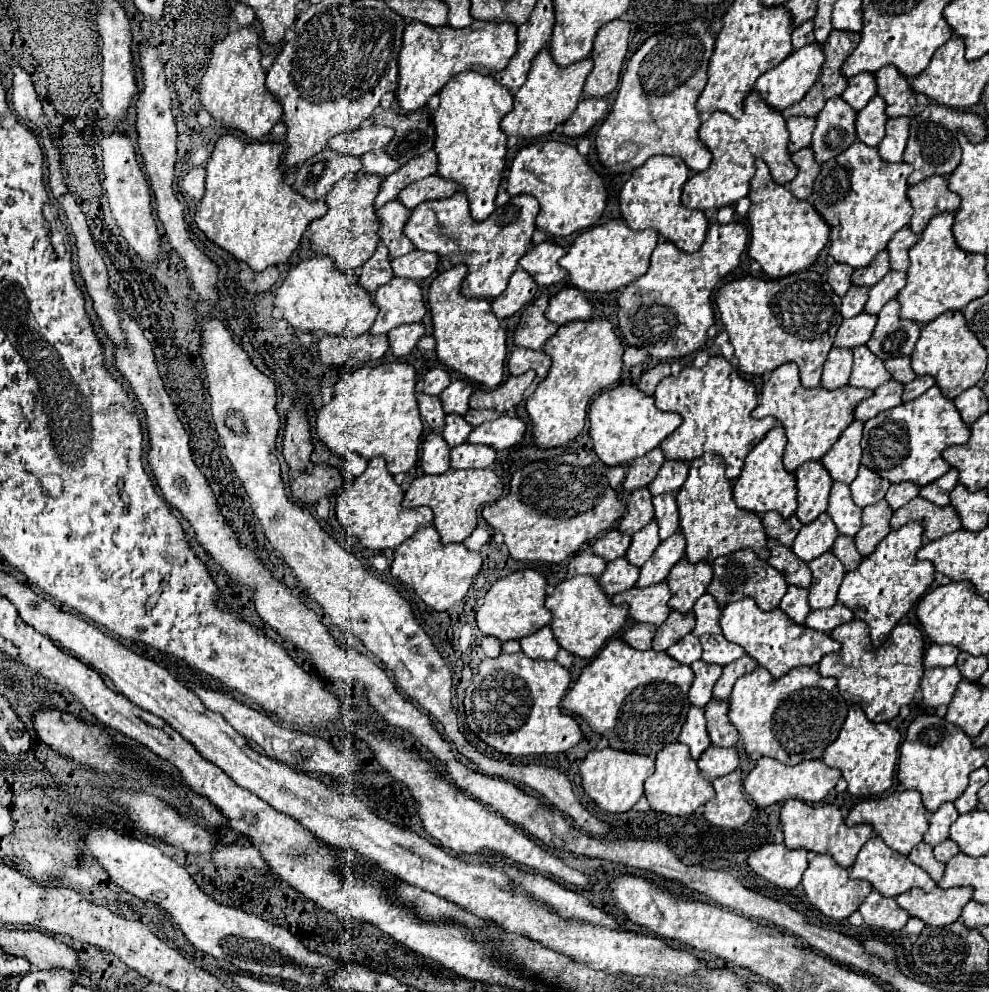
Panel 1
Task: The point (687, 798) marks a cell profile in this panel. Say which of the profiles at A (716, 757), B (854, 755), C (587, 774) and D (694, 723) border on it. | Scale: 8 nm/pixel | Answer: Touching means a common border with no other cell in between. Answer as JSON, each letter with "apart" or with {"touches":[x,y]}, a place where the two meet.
{"A":{"touches":[701,771]},"B":"apart","C":{"touches":[648,776]},"D":{"touches":[689,749]}}

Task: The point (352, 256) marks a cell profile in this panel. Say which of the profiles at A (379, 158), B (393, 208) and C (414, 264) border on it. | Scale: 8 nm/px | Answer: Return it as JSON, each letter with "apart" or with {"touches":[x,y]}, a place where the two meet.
{"A":{"touches":[372,173]},"B":{"touches":[380,226]},"C":"apart"}

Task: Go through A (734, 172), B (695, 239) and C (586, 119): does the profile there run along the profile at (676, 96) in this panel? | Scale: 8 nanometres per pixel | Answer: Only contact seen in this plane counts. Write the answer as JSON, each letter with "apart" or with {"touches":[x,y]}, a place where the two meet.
{"A":{"touches":[705,146]},"B":{"touches":[663,154]},"C":{"touches":[606,115]}}

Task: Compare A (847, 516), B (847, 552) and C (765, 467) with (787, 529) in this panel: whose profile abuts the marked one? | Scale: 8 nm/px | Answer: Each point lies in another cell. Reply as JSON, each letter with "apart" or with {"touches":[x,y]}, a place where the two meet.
{"A":"apart","B":"apart","C":{"touches":[778,513]}}

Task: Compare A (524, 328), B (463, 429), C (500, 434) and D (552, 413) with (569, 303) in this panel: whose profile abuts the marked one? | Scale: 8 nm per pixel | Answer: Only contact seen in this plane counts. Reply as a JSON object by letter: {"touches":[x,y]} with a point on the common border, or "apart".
{"A":{"touches":[546,316]},"B":"apart","C":"apart","D":{"touches":[575,320]}}

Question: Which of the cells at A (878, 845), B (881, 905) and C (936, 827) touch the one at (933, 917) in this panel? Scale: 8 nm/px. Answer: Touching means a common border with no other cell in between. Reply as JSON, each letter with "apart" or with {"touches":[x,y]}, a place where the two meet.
{"A":{"touches":[919,888]},"B":{"touches":[901,907]},"C":"apart"}

